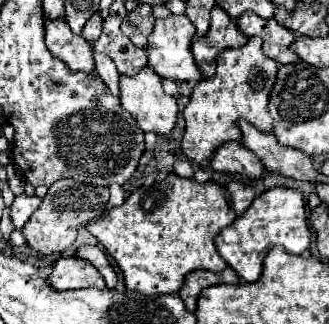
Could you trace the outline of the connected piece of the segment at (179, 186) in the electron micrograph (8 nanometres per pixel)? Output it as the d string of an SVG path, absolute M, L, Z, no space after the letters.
M170 173L162 183L136 189L120 207L86 229L106 247L114 257L122 275L124 287L144 293L178 293L188 273L208 269L222 273L226 261L220 257L214 239L218 233L236 221L230 209L230 197L224 187L216 183L198 185L194 179L182 179Z

